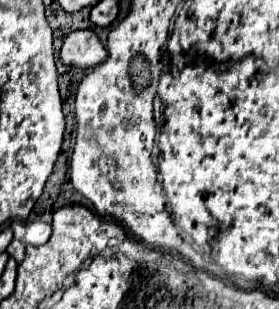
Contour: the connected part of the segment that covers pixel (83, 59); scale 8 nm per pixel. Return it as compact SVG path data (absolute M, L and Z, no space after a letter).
M78 30L64 40L60 58L64 64L90 68L106 58L106 48L92 30Z

